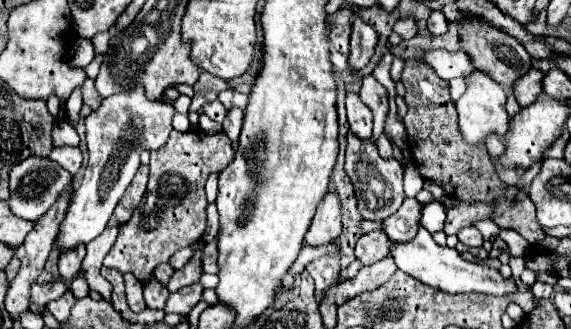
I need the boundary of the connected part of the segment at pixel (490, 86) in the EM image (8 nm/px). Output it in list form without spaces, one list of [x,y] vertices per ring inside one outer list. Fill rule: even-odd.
[[[474,70],[468,76],[464,76],[466,82],[466,92],[462,94],[462,98],[456,102],[456,110],[458,110],[458,124],[460,130],[464,134],[464,138],[470,144],[480,144],[486,142],[488,134],[498,134],[500,138],[506,134],[506,122],[508,122],[508,114],[504,110],[506,104],[506,90],[494,82],[486,72],[482,70]]]

